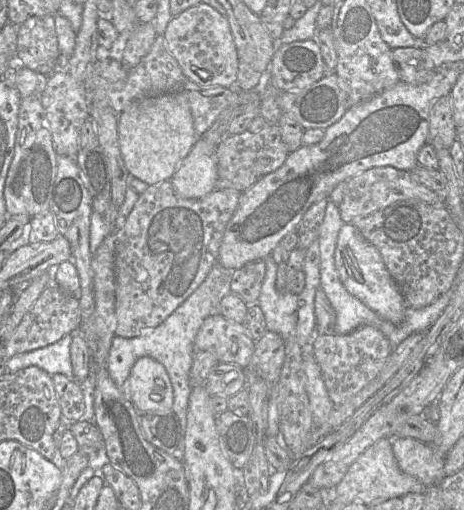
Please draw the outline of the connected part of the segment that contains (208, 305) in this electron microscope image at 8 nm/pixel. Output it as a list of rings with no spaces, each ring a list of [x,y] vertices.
[[[216,262],[197,289],[156,328],[133,338],[115,336],[112,339],[106,369],[118,387],[123,386],[132,366],[141,357],[151,357],[166,369],[173,389],[172,411],[178,417],[180,425],[180,442],[184,441],[185,437],[188,401],[192,390],[189,373],[196,352],[194,339],[204,320],[218,311],[221,299],[230,293],[233,271]]]

